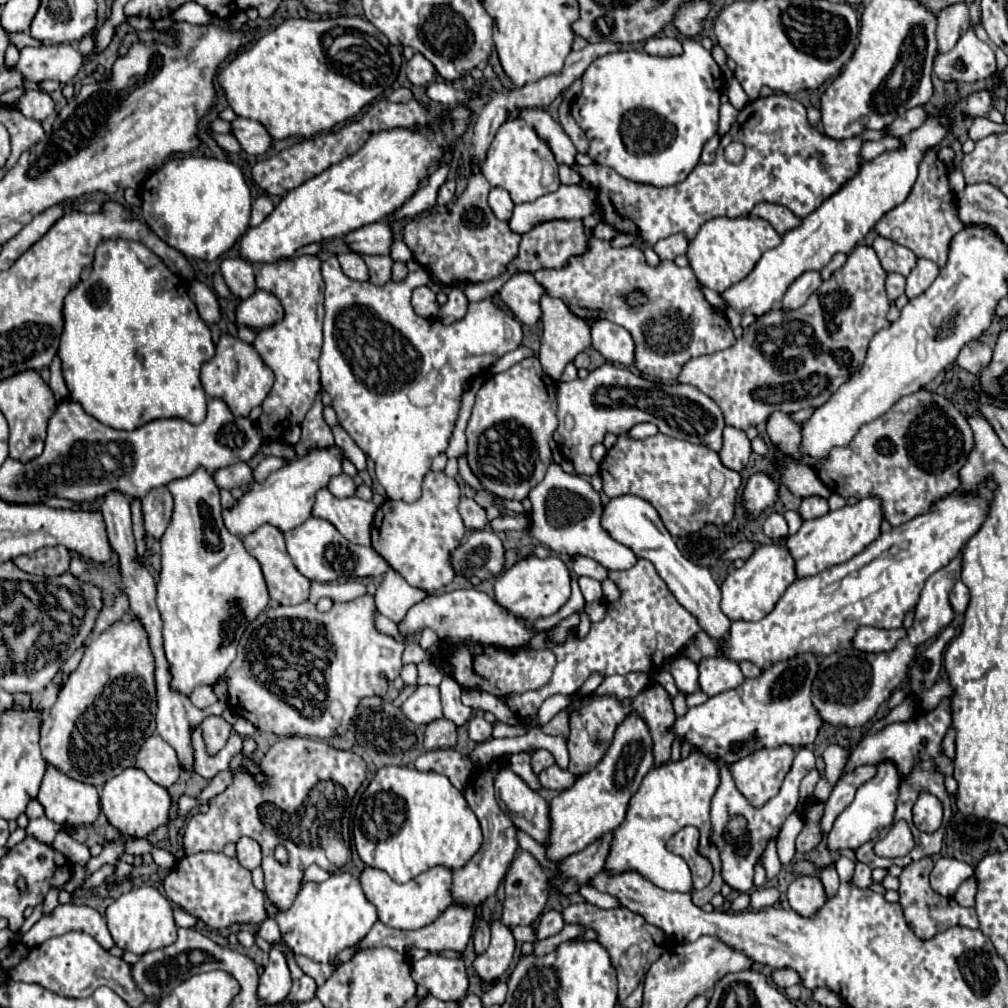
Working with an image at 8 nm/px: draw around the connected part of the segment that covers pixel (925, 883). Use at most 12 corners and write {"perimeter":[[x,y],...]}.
{"perimeter":[[931,858],[903,868],[899,904],[931,940],[951,926],[979,928],[975,908],[929,886]]}

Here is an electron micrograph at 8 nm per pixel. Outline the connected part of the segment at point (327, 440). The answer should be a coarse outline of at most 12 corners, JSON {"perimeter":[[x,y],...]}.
{"perimeter":[[321,398],[301,424],[295,452],[307,456],[315,448],[335,446],[323,420]]}

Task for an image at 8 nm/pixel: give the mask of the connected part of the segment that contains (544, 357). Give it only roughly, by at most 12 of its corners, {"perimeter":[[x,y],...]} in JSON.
{"perimeter":[[543,296],[541,366],[559,380],[591,346],[591,326]]}

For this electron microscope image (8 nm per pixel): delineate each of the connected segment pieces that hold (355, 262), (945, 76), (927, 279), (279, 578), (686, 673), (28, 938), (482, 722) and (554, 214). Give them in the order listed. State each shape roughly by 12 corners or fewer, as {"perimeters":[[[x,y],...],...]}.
{"perimeters":[[[355,252],[339,254],[343,272],[369,280],[369,268]],[[969,28],[935,56],[941,82],[977,82],[995,72],[993,48]],[[919,258],[907,276],[909,298],[925,292],[939,276],[939,266]],[[261,526],[245,538],[279,604],[309,598],[311,580],[293,564],[283,532]],[[685,656],[663,662],[681,692],[697,690],[697,664]],[[59,904],[25,936],[29,948],[81,930],[105,950],[115,946],[105,918],[77,904]],[[481,714],[469,720],[469,738],[477,744],[491,738],[493,724]],[[561,186],[513,208],[517,234],[541,220],[585,218],[597,208],[597,192]]]}

